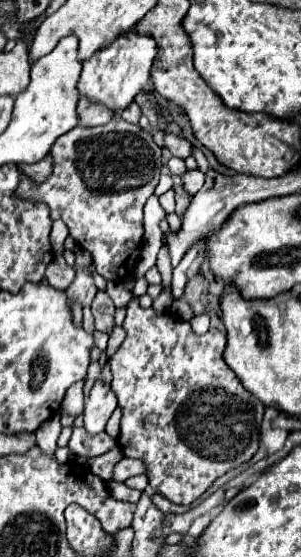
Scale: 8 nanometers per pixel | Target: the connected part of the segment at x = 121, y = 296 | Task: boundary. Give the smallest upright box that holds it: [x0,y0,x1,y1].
[106,280,132,308]

